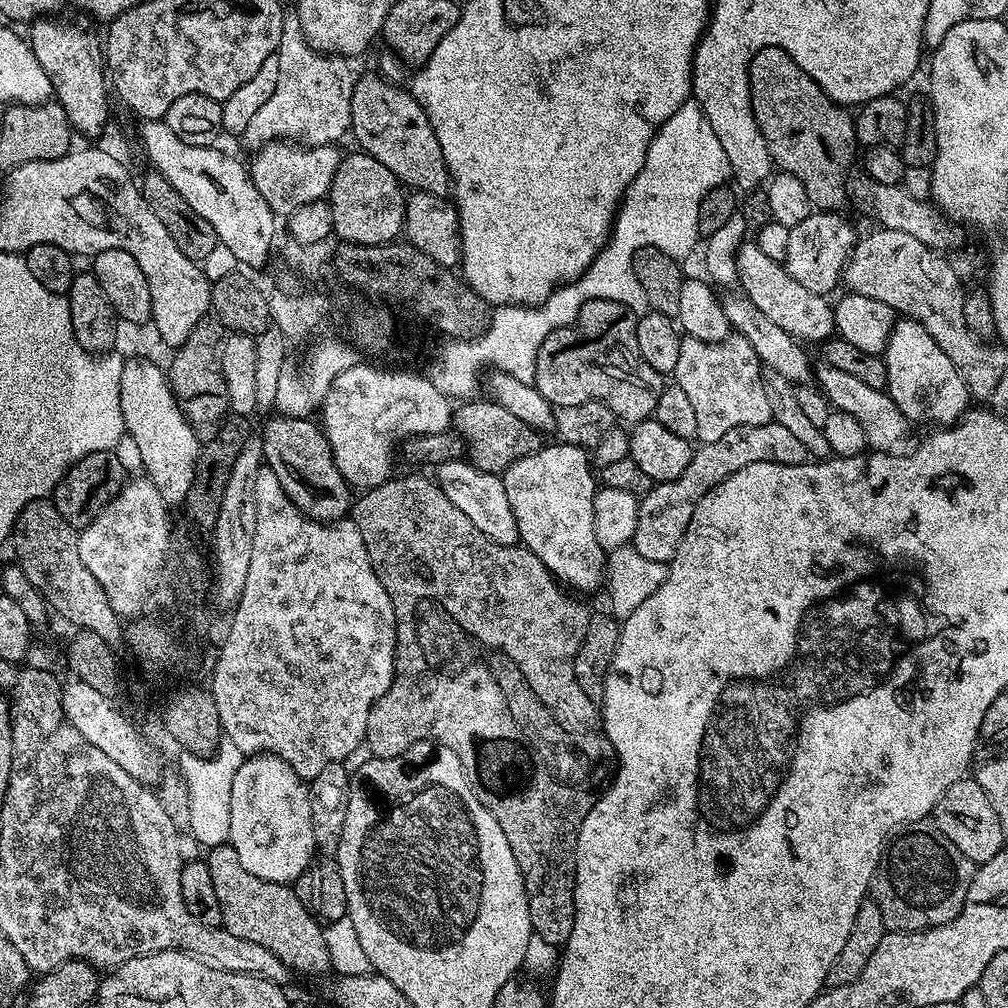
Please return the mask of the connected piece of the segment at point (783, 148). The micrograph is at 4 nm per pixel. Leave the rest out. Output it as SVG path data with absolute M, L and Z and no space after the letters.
M763 48L752 53L752 60L748 63L748 98L750 101L750 116L756 119L756 128L760 131L763 147L766 149L767 155L777 164L781 173L798 178L798 182L802 182L802 186L806 190L806 198L812 204L813 209L821 212L835 212L843 209L843 204L848 200L848 189L846 187L846 177L844 178L844 168L836 160L844 160L848 156L848 152L844 148L836 148L836 140L856 140L856 129L854 127L854 116L847 107L836 104L827 94L818 86L818 82L814 82L814 78L810 78L810 74L806 74L806 70L802 70L802 66L798 66L790 58L790 54L786 54L786 50L781 48Z

